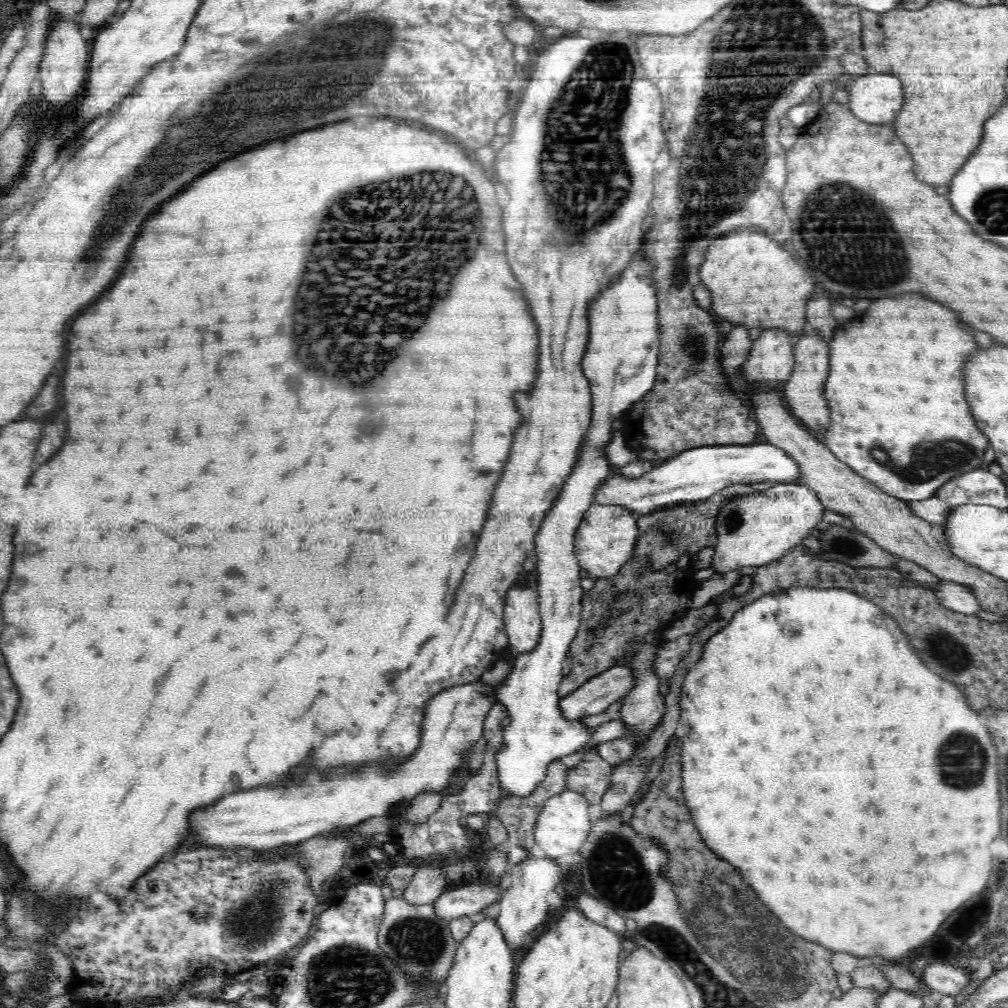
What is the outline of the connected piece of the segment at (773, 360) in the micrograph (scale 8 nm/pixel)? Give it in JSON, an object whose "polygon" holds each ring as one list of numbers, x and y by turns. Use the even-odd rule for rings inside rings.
{"polygon":[[770,328,764,330,758,340,753,340,752,348,748,352,746,362,742,364,741,370,747,374,747,380,753,384,766,383,766,385,780,387,790,378,794,370,794,345,797,343,794,335,790,332,780,330,780,328]]}

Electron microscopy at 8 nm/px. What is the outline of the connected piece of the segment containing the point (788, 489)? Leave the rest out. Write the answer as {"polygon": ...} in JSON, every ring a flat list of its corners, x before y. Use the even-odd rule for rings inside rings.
{"polygon":[[796,482,777,483,762,492,733,496,720,507,717,514,715,536,718,544,714,546,715,553,710,568,715,569,716,573,724,574,742,566,761,567,784,556,792,548,802,545,802,540,810,536,810,532,824,520,826,509,814,490]]}

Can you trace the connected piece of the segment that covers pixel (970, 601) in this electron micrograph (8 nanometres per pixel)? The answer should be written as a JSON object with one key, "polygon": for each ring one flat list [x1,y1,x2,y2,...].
{"polygon":[[941,581,938,587,935,591,936,599,944,608,966,615,975,615,982,610,978,599,966,586,952,581]]}

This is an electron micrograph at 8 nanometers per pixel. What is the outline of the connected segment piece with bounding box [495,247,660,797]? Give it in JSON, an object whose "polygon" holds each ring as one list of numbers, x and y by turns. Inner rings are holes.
{"polygon":[[638,247,632,262,625,268,617,279,613,280,608,288,605,288,596,299,589,304,587,319,589,320,589,341,583,356,583,375,589,380,591,397,593,402,593,418,585,434,584,446,581,448,580,456,575,462,572,473,566,479,562,493,553,501,552,506,546,511,541,527,535,536,535,550,533,556,537,558,536,568,536,593,539,602,539,615,541,616,542,630,533,651,519,653,514,658,510,674,502,684,495,688,495,698,502,703,511,718,511,724,503,728,502,748,496,754,496,766,498,767,498,778,504,793,514,796,528,796,538,783,546,776,549,764,561,756,569,755,582,749,584,744,592,738,592,733,582,725,580,721,568,720,562,716,559,707,560,696,558,694,559,684,563,679,562,662,567,660,570,643,574,640,577,630,580,628,582,598,585,592,580,587,580,570,577,556,574,552,574,537,580,527,583,515,594,503,594,494,602,486,606,478,610,477,610,466,607,456,604,454,606,446,612,440,612,422,618,419,620,414,628,412,628,408,638,400,644,398,652,390,657,378,657,360,660,350,659,342,659,320,658,299,656,299,656,287,648,274,656,268,656,263,649,263,649,259,643,256,642,248]]}

